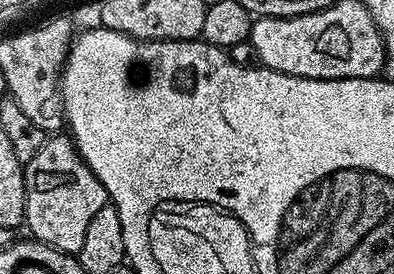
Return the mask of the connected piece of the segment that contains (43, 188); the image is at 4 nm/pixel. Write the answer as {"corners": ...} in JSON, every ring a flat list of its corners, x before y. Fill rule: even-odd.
{"corners":[[64,134,49,135,44,141,42,150,38,150,38,154,34,154,34,158,30,158,30,162,24,165,24,181,26,182,24,224,32,231,29,233,54,250,78,254,82,250,82,242,86,239,86,226,90,226,94,214,98,214,98,210,102,210,102,206,109,203,109,198,102,182,98,182,90,166,86,166,86,162,80,157,75,142]]}

